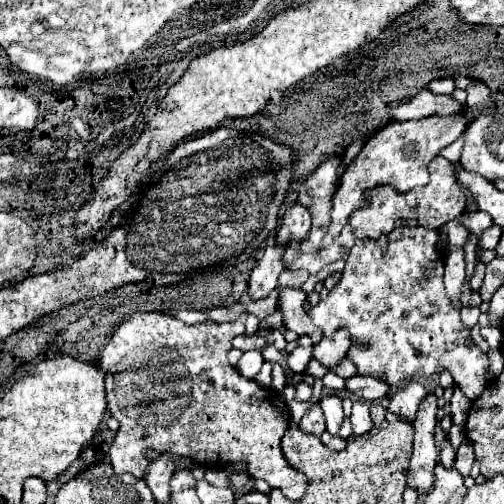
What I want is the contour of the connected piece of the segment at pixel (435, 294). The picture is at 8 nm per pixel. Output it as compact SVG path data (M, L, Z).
M410 225L396 227L380 239L358 239L346 259L340 283L330 291L326 301L310 309L310 317L322 329L324 337L334 335L340 327L350 331L352 347L346 357L356 363L360 375L376 375L396 389L396 385L404 385L410 379L430 379L442 371L450 371L454 381L460 383L462 393L468 399L476 399L486 387L488 357L478 347L468 347L470 329L462 323L460 311L452 307L444 293L444 255L436 247L436 237L436 231Z

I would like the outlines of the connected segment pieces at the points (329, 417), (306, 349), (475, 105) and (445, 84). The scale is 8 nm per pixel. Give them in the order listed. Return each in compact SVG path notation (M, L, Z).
M326 395L326 397L322 397L320 407L322 407L322 413L326 417L326 429L328 429L328 433L336 435L340 425L342 425L342 419L344 419L342 397L338 397L338 395Z
M300 335L300 339L296 341L296 349L290 353L288 357L288 369L292 373L302 373L312 357L312 339L308 335Z
M474 81L468 89L466 89L468 97L466 97L466 107L476 111L476 109L482 109L484 105L490 103L490 91L488 87L482 83L482 81Z
M444 77L432 80L426 89L435 94L450 95L456 89L456 86L452 78Z

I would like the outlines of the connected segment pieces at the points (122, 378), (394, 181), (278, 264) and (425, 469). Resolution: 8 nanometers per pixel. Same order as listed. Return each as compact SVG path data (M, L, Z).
M152 311L138 313L124 321L118 329L128 331L120 335L120 341L110 341L100 357L100 367L106 373L106 399L112 411L112 417L120 421L120 429L114 437L114 447L110 445L110 463L114 465L116 475L132 473L142 477L148 459L144 457L146 449L152 447L156 451L170 451L178 455L186 455L198 465L210 467L226 467L218 463L248 463L248 473L254 479L268 481L270 487L280 489L290 501L300 501L308 487L308 477L290 467L284 459L280 439L290 425L290 409L284 403L282 395L276 395L270 389L260 389L256 381L246 379L234 369L226 355L232 349L232 339L244 333L244 323L194 323L186 325L172 315Z
M456 113L448 117L430 115L416 121L404 121L404 123L388 123L380 131L376 131L364 145L364 149L356 155L352 167L342 177L342 185L334 195L334 207L332 207L332 221L328 227L328 233L324 237L324 245L328 245L340 229L346 225L352 211L362 207L366 203L364 193L378 187L378 185L392 185L398 191L410 191L418 185L428 183L428 163L436 157L440 149L456 141L462 131L466 129L466 115Z
M270 239L262 257L256 261L250 273L248 295L252 299L266 297L270 291L278 287L278 277L282 271L284 271L284 247Z
M428 393L424 397L424 403L420 403L420 411L416 415L414 453L408 471L408 485L416 487L420 495L428 493L434 485L434 467L438 463L438 449L434 441L436 411L438 411L438 399L434 393Z

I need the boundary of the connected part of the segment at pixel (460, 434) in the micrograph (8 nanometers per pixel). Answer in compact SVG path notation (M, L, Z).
M452 425L450 433L448 433L448 439L450 439L450 443L452 443L454 451L458 451L458 447L460 447L460 445L466 441L466 435L464 435L464 427L462 427L462 425Z

